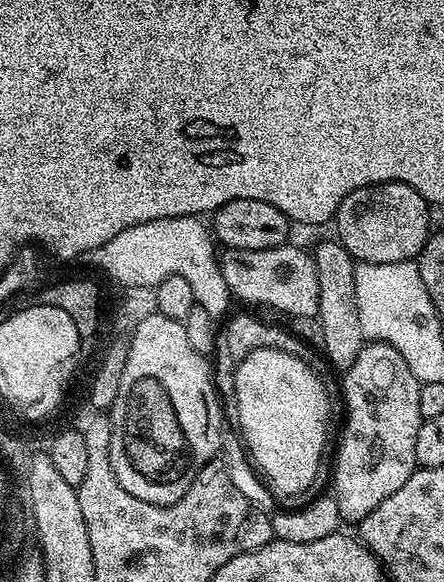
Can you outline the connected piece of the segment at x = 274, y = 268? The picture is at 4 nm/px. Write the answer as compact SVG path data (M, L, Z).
M287 242L268 250L236 250L227 248L221 253L218 261L224 274L224 282L228 282L228 290L235 301L243 300L246 304L263 304L266 308L275 308L286 316L299 316L306 320L317 317L318 299L320 298L320 282L316 278L316 262L309 251L297 248L294 242Z

